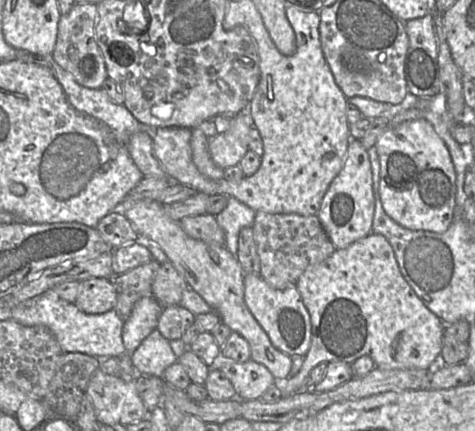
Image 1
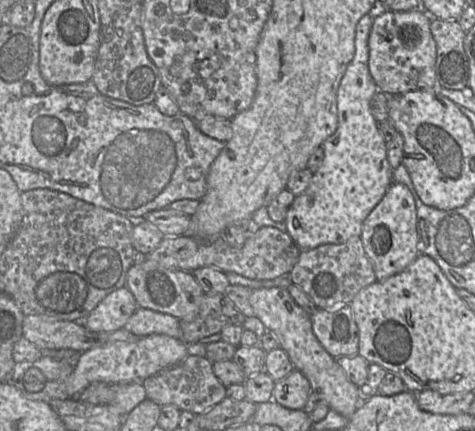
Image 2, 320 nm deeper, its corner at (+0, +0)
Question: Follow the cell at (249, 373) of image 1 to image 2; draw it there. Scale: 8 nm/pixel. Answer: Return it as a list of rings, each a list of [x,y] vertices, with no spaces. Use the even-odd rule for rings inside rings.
[[[296,368],[286,377],[275,381],[272,400],[295,410],[302,410],[312,393],[311,384]]]

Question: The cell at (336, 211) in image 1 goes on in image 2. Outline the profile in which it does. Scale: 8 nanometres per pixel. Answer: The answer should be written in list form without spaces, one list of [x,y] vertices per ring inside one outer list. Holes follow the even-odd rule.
[[[398,182],[390,185],[384,197],[364,220],[360,239],[378,281],[404,271],[417,259],[421,254],[417,248],[417,211],[415,199],[405,185]]]

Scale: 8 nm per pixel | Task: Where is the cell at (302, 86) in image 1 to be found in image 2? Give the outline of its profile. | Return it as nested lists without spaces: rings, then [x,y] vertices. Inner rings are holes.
[[[376,1],[370,12],[357,23],[355,33],[355,54],[337,91],[338,127],[321,145],[324,159],[313,173],[307,189],[295,196],[287,210],[284,223],[286,232],[301,250],[309,250],[324,244],[341,244],[352,237],[360,237],[366,217],[381,201],[393,180],[393,168],[387,159],[386,142],[378,129],[378,122],[370,111],[370,101],[378,90],[368,66],[368,38],[373,20],[387,11],[386,6]]]

